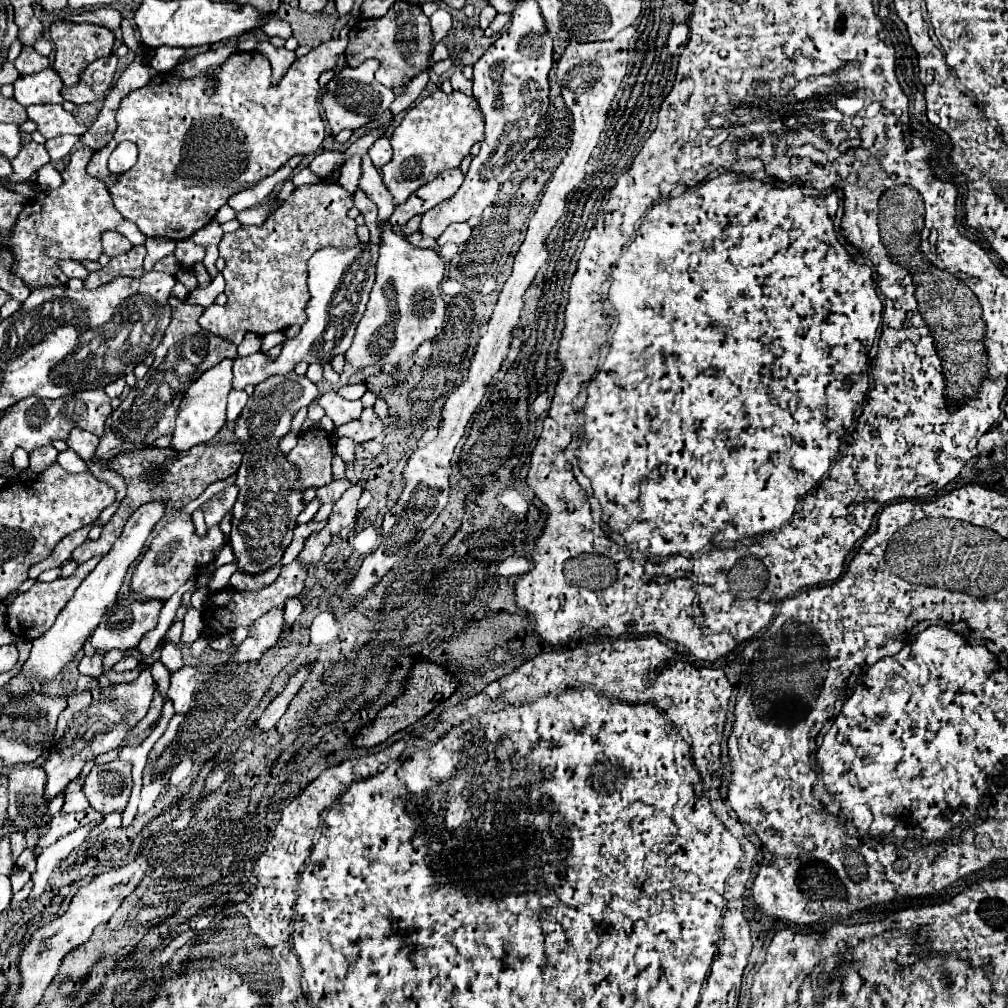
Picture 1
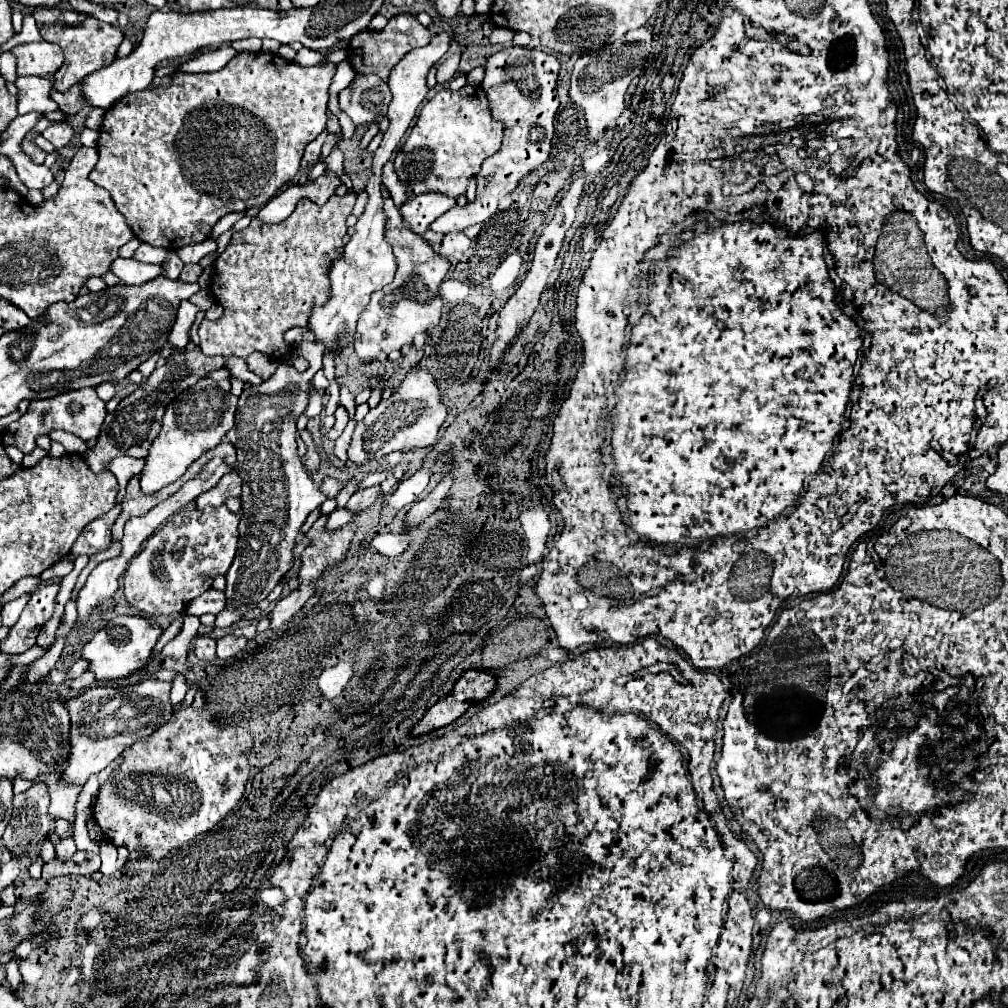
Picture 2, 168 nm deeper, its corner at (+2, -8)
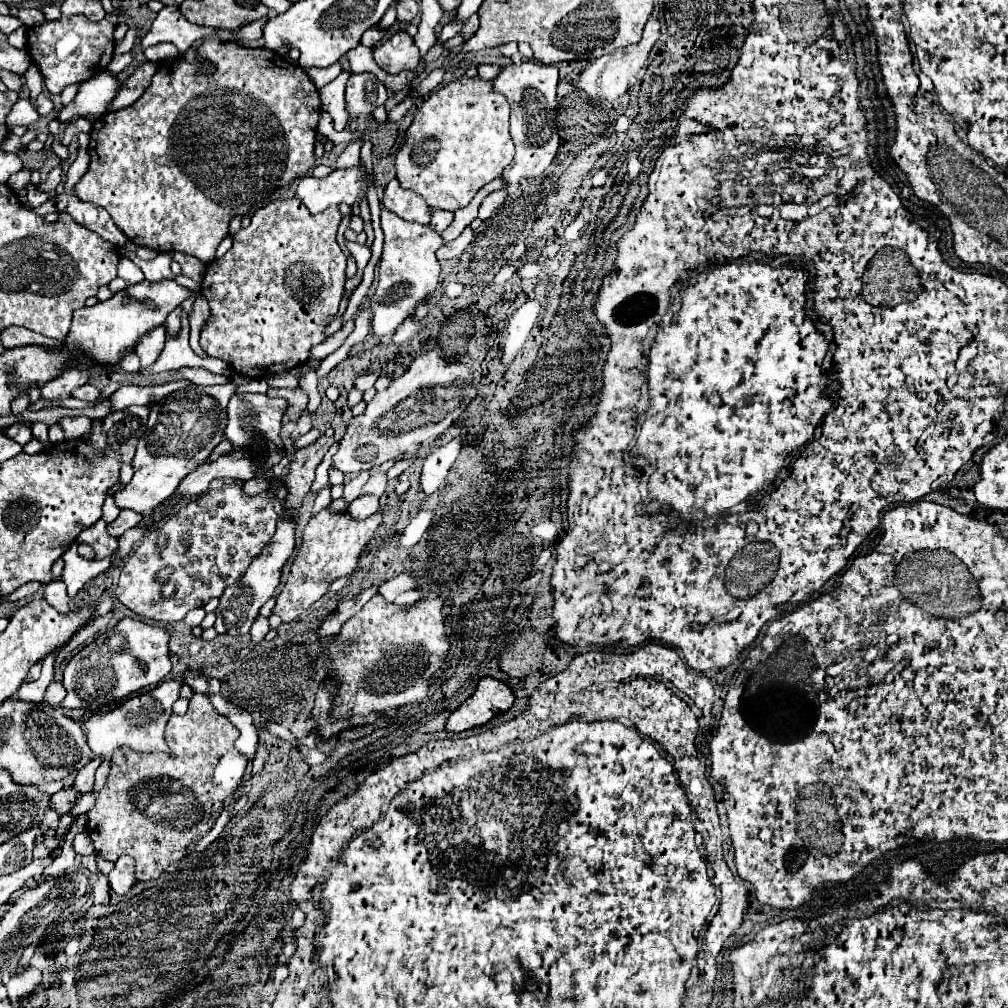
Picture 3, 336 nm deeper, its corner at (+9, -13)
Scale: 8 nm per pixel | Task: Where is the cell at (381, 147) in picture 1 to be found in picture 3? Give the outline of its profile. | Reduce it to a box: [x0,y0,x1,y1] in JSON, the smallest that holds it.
[383,180,431,224]

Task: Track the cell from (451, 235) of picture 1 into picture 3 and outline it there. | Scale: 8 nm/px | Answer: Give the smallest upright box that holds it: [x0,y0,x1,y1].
[437,226,473,260]

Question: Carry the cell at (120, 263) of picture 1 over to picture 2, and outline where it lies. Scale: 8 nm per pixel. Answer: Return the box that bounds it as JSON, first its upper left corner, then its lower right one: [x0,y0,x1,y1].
[134,243,166,265]

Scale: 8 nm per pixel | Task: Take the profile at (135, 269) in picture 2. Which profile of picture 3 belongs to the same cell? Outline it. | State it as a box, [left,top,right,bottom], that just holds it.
[117,258,145,284]

